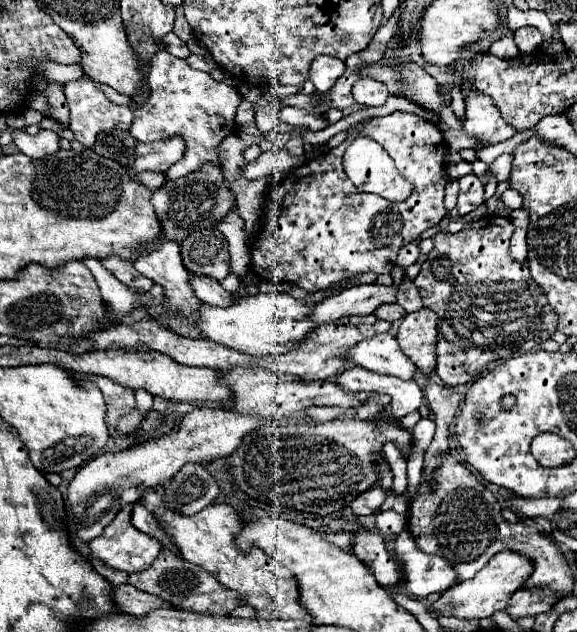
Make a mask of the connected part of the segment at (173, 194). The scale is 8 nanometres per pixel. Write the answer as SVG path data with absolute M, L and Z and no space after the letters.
M207 163L197 173L191 173L187 177L175 179L175 181L167 181L161 189L157 189L153 193L151 203L161 221L163 237L179 243L193 231L207 229L215 221L225 217L235 207L235 197L229 191L229 187L223 183L223 169Z

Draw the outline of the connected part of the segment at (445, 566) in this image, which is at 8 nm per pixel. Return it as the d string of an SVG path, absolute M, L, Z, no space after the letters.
M401 531L395 541L395 555L403 565L403 587L413 597L427 597L437 591L447 591L455 585L455 569L441 555L423 553L415 547L415 539Z

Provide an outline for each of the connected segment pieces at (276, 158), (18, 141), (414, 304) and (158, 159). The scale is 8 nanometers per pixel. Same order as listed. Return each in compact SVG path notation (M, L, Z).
M281 147L281 149L265 151L255 161L247 163L247 167L243 169L243 175L245 175L245 179L257 179L257 177L271 175L275 171L297 167L297 165L301 165L299 157L289 155L289 151L285 147Z
M15 131L13 143L23 155L27 155L31 159L43 159L45 155L59 151L59 137L53 131L39 131L37 135L29 135L25 131Z
M405 281L399 289L401 289L401 291L397 293L397 303L399 303L399 305L403 305L407 313L417 311L417 309L423 309L421 295L419 295L419 291L413 287L413 283L411 283L411 281Z
M179 137L153 143L137 143L135 163L129 169L131 177L141 171L159 171L165 173L173 163L177 163L185 153L185 143Z

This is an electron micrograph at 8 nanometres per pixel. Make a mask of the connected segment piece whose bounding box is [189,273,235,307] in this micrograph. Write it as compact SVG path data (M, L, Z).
M189 273L189 283L203 303L211 303L213 307L227 307L227 305L235 303L233 293L225 291L221 287L221 283L211 277L197 277L197 275Z

